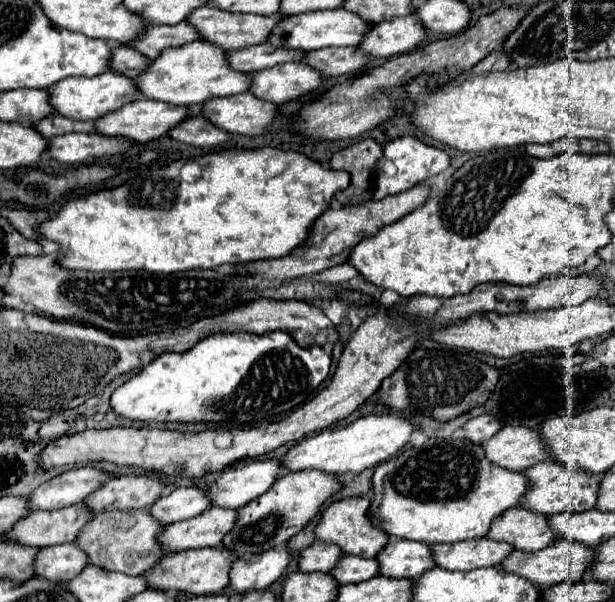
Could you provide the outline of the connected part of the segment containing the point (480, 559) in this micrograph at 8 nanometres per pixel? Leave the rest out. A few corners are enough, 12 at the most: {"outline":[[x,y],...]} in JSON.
{"outline":[[488,537],[434,545],[450,571],[496,567],[514,551]]}

